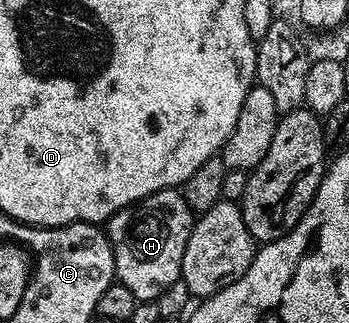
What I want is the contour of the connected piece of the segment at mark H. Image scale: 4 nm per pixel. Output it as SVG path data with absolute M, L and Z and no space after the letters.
M164 188L147 198L138 200L136 204L128 204L123 210L119 210L107 221L107 235L109 244L113 247L113 270L116 279L131 294L135 294L137 301L152 300L167 290L175 281L181 279L181 263L183 262L183 250L187 250L187 238L193 229L195 213L187 206L187 202L177 188Z

